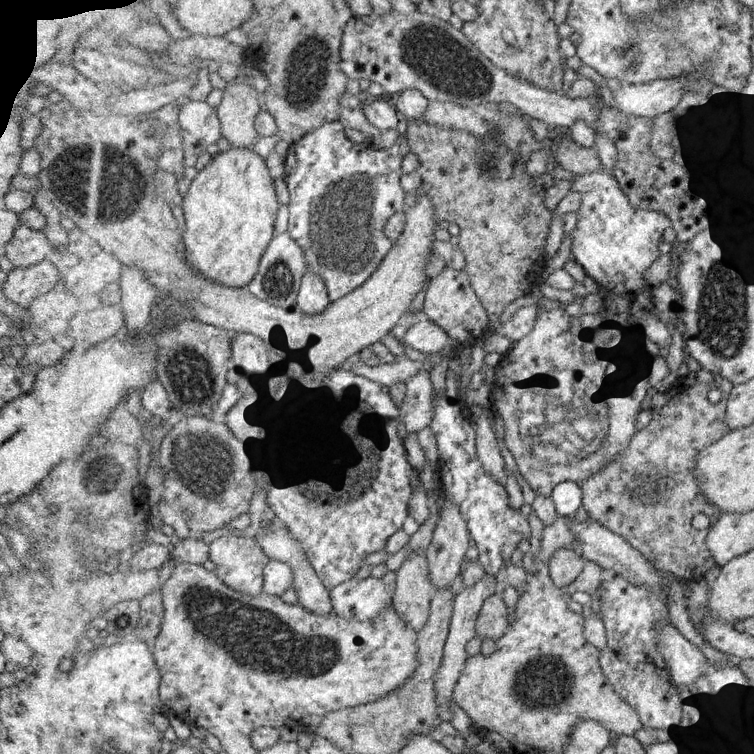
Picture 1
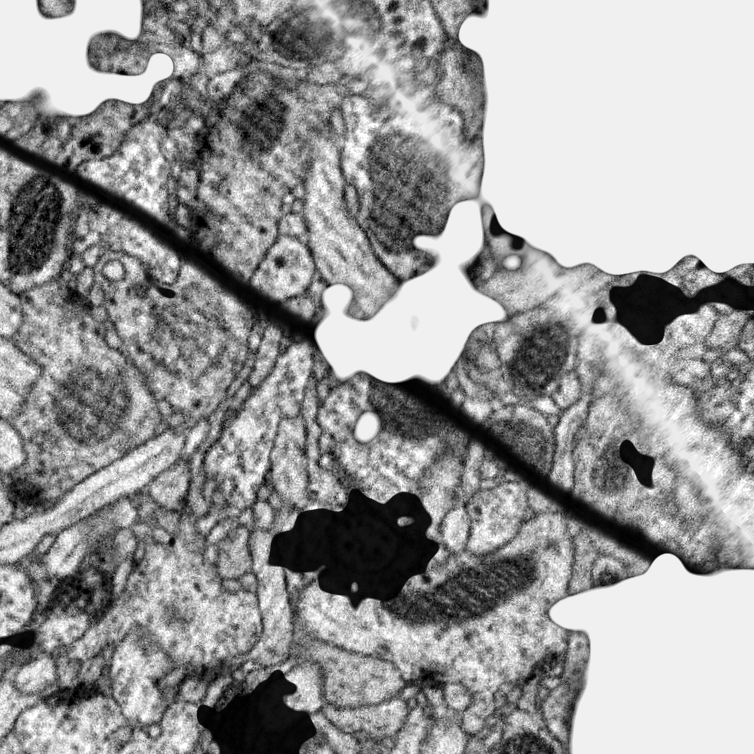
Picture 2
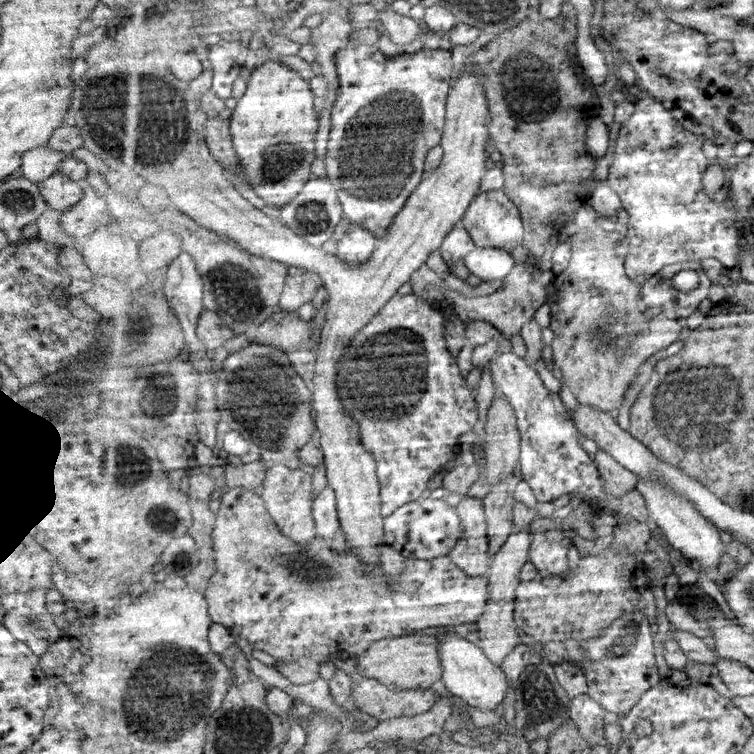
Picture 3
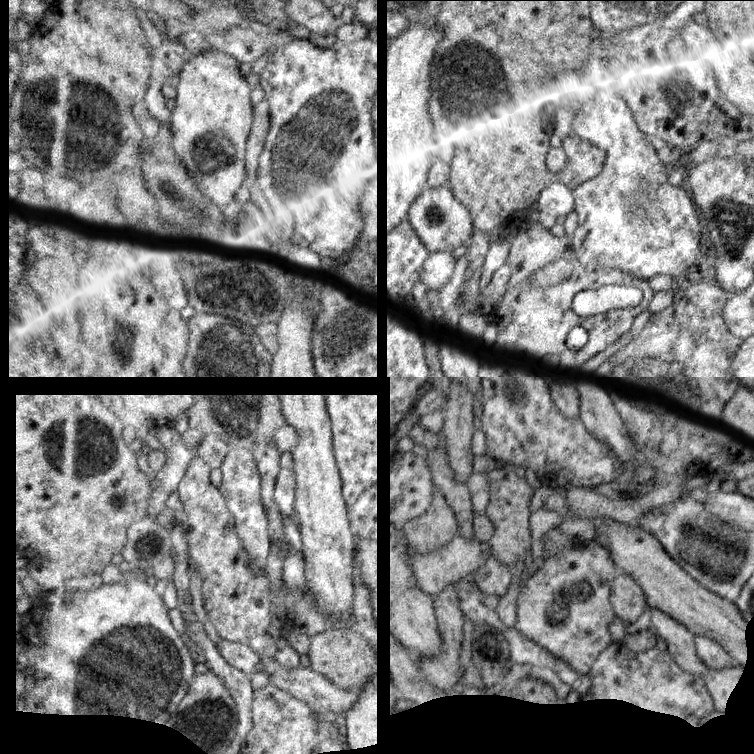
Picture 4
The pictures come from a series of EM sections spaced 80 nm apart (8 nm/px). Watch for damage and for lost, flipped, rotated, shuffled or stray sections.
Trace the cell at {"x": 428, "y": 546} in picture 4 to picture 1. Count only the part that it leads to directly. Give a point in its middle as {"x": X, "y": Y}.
{"x": 414, "y": 593}

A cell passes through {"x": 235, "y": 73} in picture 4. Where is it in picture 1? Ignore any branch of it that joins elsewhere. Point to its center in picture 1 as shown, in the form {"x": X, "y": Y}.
{"x": 231, "y": 210}

